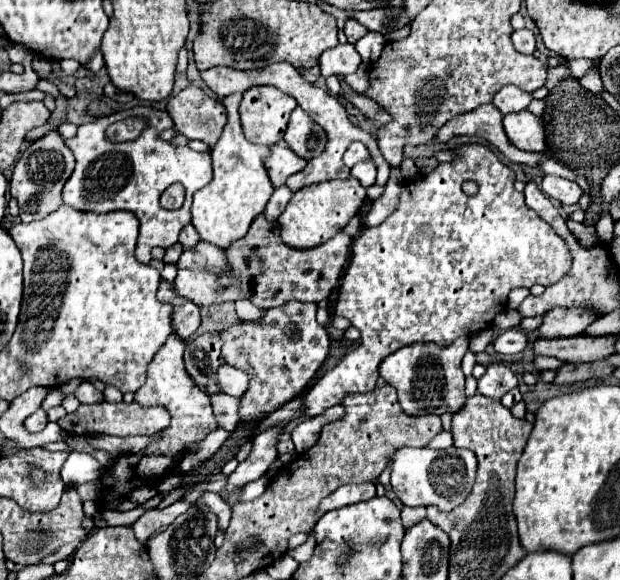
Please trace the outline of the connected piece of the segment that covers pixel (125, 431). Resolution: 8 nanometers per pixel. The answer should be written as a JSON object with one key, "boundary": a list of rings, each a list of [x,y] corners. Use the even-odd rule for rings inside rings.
{"boundary":[[[95,403],[95,405],[79,405],[75,413],[65,415],[57,421],[63,431],[69,435],[93,435],[93,433],[105,433],[115,437],[129,437],[129,435],[153,435],[157,431],[163,431],[171,423],[171,415],[165,407],[141,407],[139,403]]]}

